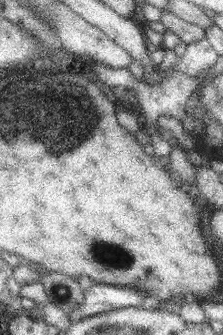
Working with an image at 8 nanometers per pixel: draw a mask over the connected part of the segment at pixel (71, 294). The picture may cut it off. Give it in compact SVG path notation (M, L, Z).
M48 271L46 276L41 277L41 283L49 300L66 314L84 301L84 290L76 278Z

